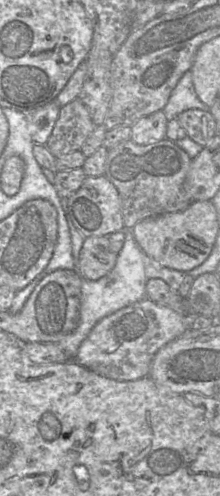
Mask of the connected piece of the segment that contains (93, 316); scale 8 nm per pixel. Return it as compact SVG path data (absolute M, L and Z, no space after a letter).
M128 231L123 246L118 253L114 268L97 280L82 278L81 307L78 324L71 333L56 343L68 355L70 360L74 359L82 342L101 319L146 297L148 278L145 274L145 266L148 259L150 258L142 251L133 239L131 232Z

